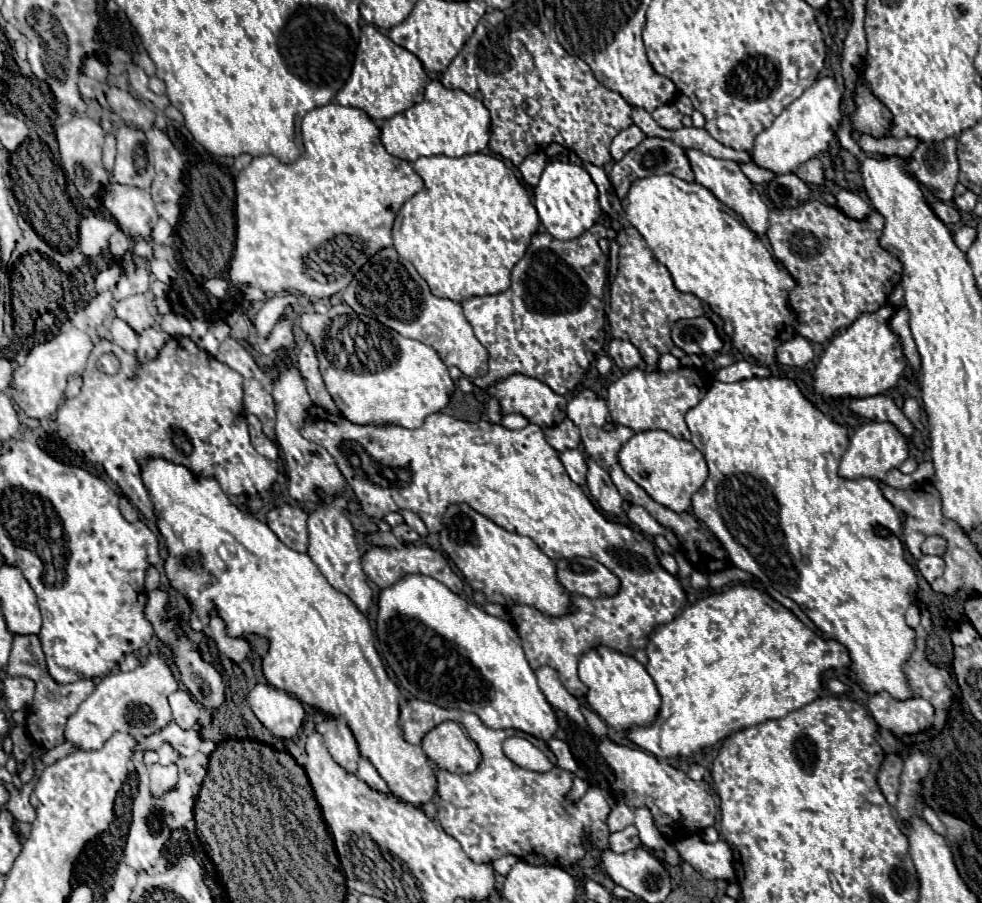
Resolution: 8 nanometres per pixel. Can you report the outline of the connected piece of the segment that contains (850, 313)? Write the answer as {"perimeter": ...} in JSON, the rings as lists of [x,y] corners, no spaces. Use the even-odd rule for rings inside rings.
{"perimeter":[[[809,200],[799,204],[797,208],[781,208],[771,210],[769,214],[769,230],[767,238],[773,248],[773,256],[787,268],[787,272],[795,278],[797,286],[793,294],[789,294],[789,304],[797,314],[797,332],[813,342],[827,342],[847,326],[851,326],[859,314],[873,312],[883,306],[895,286],[901,282],[903,266],[899,260],[889,256],[883,248],[879,248],[879,232],[883,230],[883,216],[873,212],[865,220],[853,220],[845,216],[839,208],[823,204],[819,200]]]}

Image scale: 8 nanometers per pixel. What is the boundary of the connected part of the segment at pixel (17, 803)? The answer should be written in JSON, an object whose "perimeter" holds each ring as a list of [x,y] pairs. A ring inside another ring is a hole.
{"perimeter":[[[27,782],[21,786],[21,792],[12,783],[4,783],[5,787],[11,792],[11,800],[5,804],[5,808],[19,820],[19,822],[33,822],[35,820],[35,810],[31,808],[29,796],[35,788],[35,782]]]}

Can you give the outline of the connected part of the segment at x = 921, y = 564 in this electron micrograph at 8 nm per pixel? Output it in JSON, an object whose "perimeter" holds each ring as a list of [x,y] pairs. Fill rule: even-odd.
{"perimeter":[[[923,556],[919,562],[917,562],[917,568],[919,572],[923,574],[923,578],[931,584],[935,578],[939,578],[945,570],[945,562],[941,556]]]}

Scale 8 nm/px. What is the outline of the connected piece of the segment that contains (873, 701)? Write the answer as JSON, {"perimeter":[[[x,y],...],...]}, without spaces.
{"perimeter":[[[881,690],[869,696],[867,706],[877,724],[891,730],[893,734],[921,732],[923,728],[931,728],[933,708],[923,698],[895,700],[889,692]]]}

